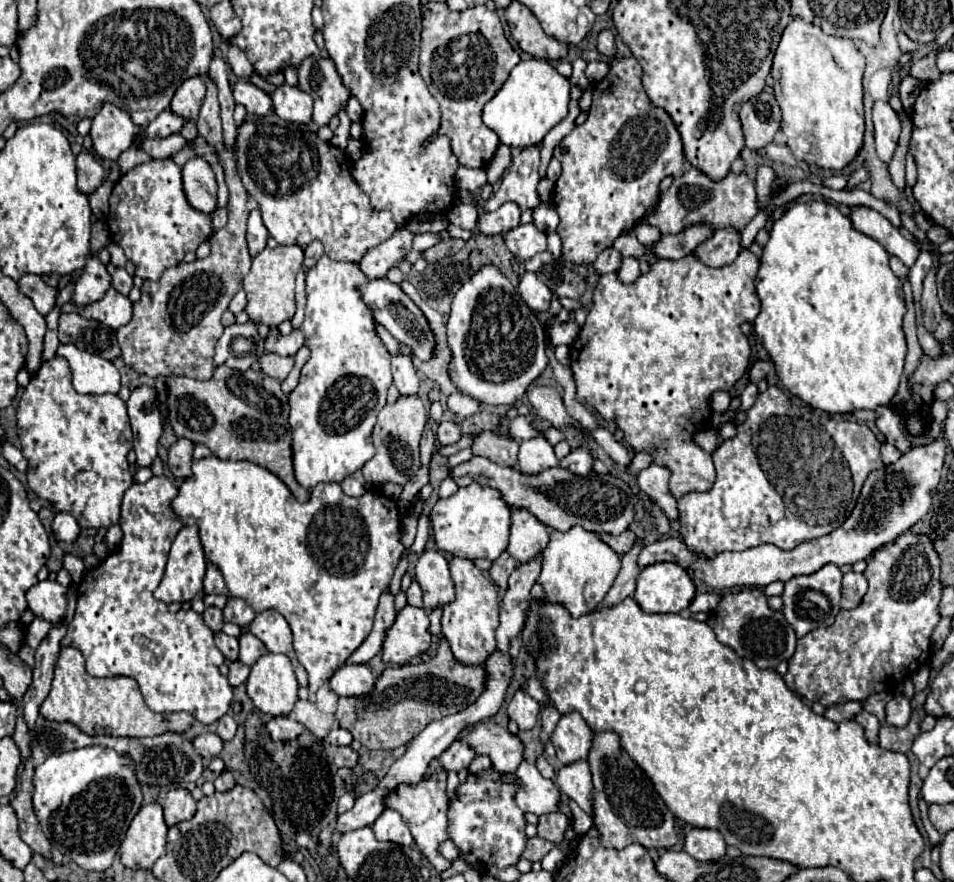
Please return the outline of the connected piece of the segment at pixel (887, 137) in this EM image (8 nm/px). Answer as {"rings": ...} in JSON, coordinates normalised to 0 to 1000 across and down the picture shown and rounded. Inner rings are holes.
{"rings":[[[917,116],[915,141],[917,141],[919,177],[926,184],[932,184],[936,179],[936,172],[940,168],[940,156],[942,156],[942,150],[944,150],[940,127],[930,116]]]}

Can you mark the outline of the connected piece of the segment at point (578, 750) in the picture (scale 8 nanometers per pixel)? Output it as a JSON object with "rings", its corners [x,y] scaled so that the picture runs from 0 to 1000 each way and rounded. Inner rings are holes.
{"rings":[[[590,810],[578,832],[586,864],[594,866],[605,864],[607,859],[615,859],[615,853],[619,848],[619,832],[622,828],[607,810]]]}

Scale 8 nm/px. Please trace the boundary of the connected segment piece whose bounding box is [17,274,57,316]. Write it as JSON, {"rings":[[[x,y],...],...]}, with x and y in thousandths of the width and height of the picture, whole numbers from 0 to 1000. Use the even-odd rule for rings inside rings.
{"rings":[[[26,311],[22,313],[22,317],[18,320],[20,322],[20,331],[30,336],[37,345],[37,349],[41,351],[41,356],[49,358],[49,354],[58,347],[58,336],[60,336],[60,327],[53,327],[49,324],[43,313],[39,311]]]}

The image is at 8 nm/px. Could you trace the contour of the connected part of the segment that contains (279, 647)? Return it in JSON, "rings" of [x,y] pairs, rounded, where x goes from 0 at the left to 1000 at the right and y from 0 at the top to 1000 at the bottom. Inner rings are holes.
{"rings":[[[276,692],[267,698],[267,703],[257,710],[259,717],[263,717],[265,721],[269,721],[282,739],[292,739],[303,744],[305,753],[309,755],[309,764],[311,764],[311,773],[313,778],[322,778],[322,762],[320,757],[313,753],[309,737],[305,732],[305,712],[301,710],[299,701],[288,694],[288,692]]]}

